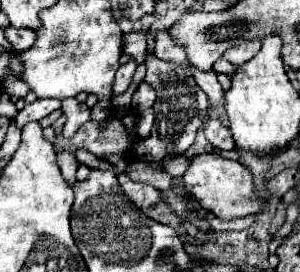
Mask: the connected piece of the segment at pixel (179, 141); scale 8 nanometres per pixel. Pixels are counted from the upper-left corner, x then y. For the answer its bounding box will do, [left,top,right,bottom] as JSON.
[136,52,208,162]

